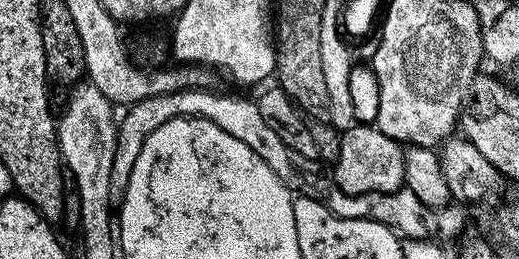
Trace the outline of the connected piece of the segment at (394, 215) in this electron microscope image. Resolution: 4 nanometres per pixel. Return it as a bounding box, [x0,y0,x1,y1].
[184,94,419,238]

